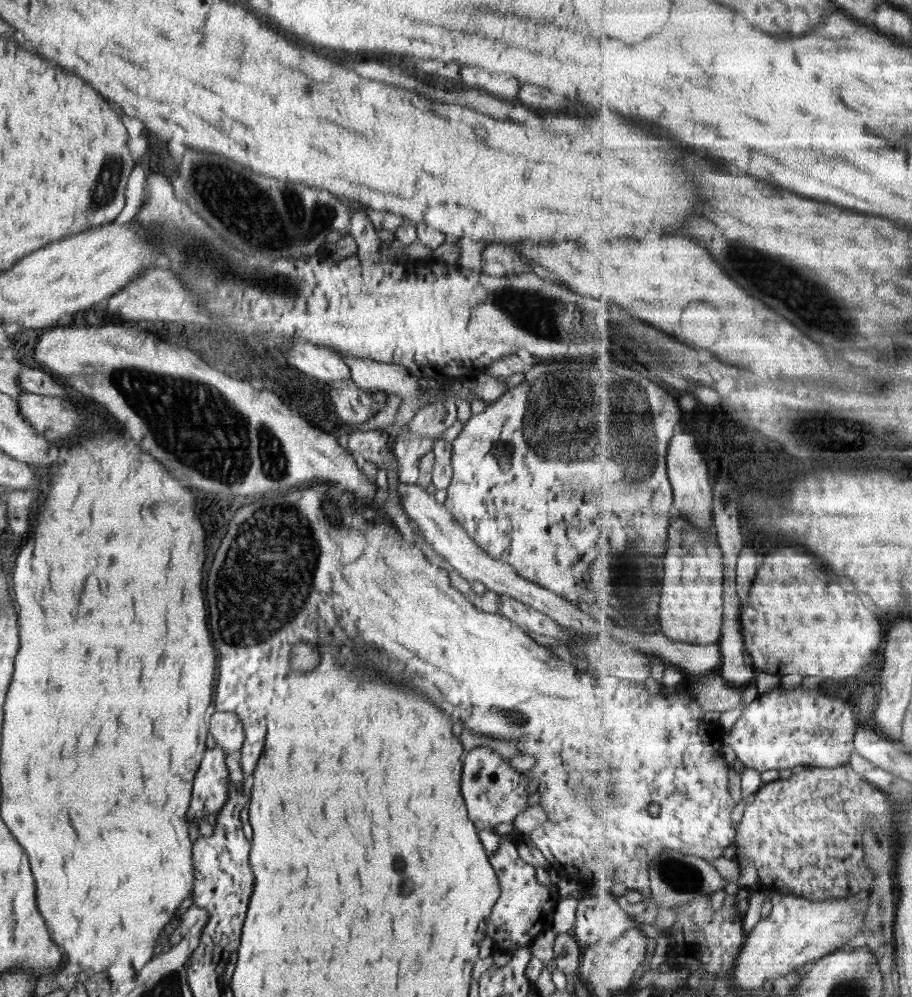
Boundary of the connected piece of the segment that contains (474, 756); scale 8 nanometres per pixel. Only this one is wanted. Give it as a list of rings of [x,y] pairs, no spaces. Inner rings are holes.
[[[474,747],[464,755],[464,772],[462,772],[462,796],[466,800],[468,816],[474,826],[494,830],[498,824],[510,824],[526,810],[528,802],[529,778],[510,765],[507,758],[502,758],[495,750],[488,747]]]

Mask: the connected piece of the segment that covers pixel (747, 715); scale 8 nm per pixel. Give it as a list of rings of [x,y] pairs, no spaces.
[[[785,690],[761,694],[744,710],[743,715],[725,737],[738,758],[749,768],[786,770],[786,768],[830,767],[848,765],[857,751],[856,735],[860,728],[854,706],[830,698],[818,690]]]

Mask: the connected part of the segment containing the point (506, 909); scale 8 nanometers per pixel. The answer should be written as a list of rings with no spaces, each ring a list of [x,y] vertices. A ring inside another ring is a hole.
[[[502,842],[502,848],[498,847],[490,854],[489,861],[500,881],[502,894],[487,918],[487,936],[493,940],[494,952],[514,953],[515,950],[529,947],[532,940],[542,932],[539,926],[555,910],[558,897],[555,888],[538,883],[534,866],[518,855],[516,844]]]

